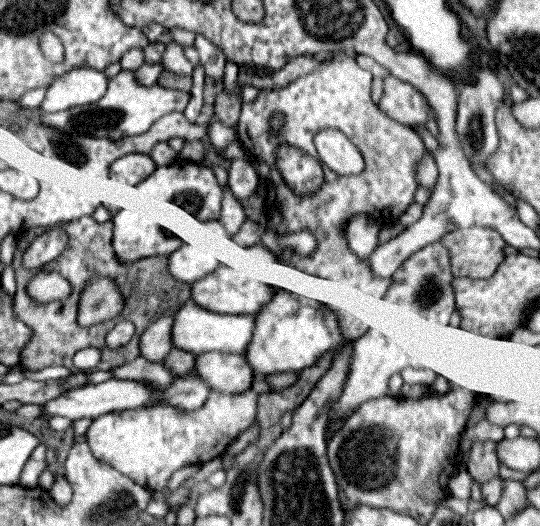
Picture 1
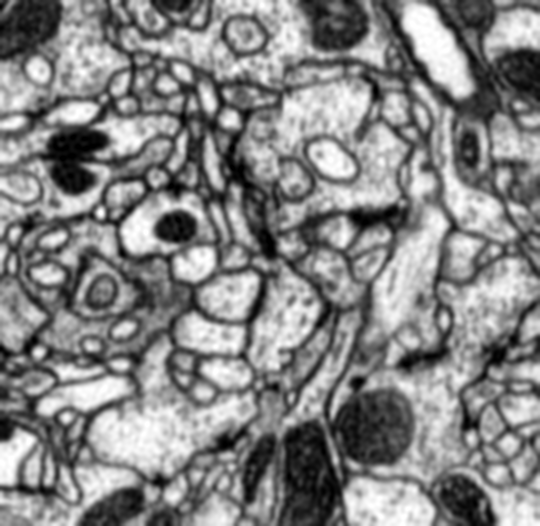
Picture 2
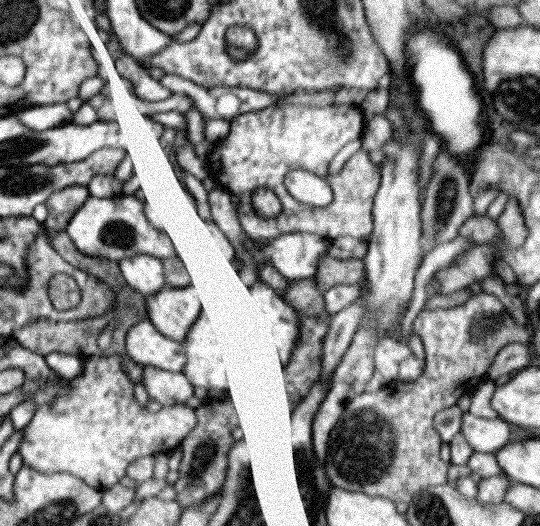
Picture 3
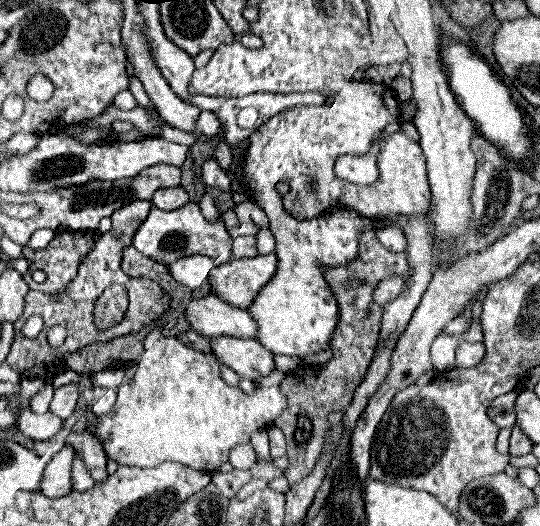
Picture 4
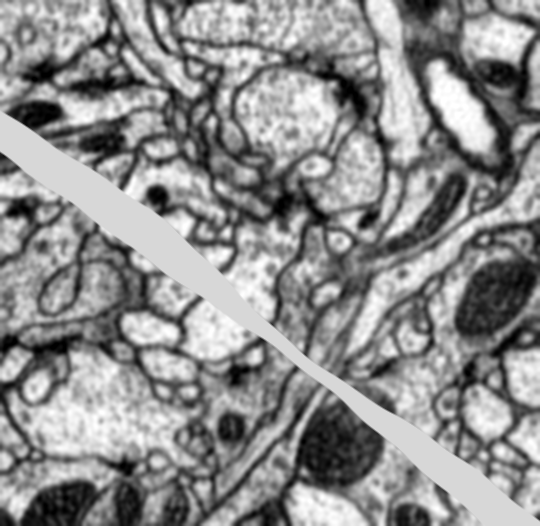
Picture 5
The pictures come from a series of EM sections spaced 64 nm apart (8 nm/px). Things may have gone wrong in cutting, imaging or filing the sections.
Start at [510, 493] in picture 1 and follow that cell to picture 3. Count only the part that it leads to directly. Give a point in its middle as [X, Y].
[491, 491]

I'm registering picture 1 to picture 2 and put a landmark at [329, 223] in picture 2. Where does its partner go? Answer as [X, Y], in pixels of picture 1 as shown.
[340, 219]

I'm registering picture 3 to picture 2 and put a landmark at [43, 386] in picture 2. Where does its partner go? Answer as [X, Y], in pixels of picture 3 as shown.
[7, 384]

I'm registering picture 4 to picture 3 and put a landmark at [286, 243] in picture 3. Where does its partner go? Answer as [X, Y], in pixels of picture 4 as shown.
[333, 227]

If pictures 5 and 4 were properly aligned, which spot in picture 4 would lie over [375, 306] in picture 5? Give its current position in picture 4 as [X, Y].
[432, 311]

